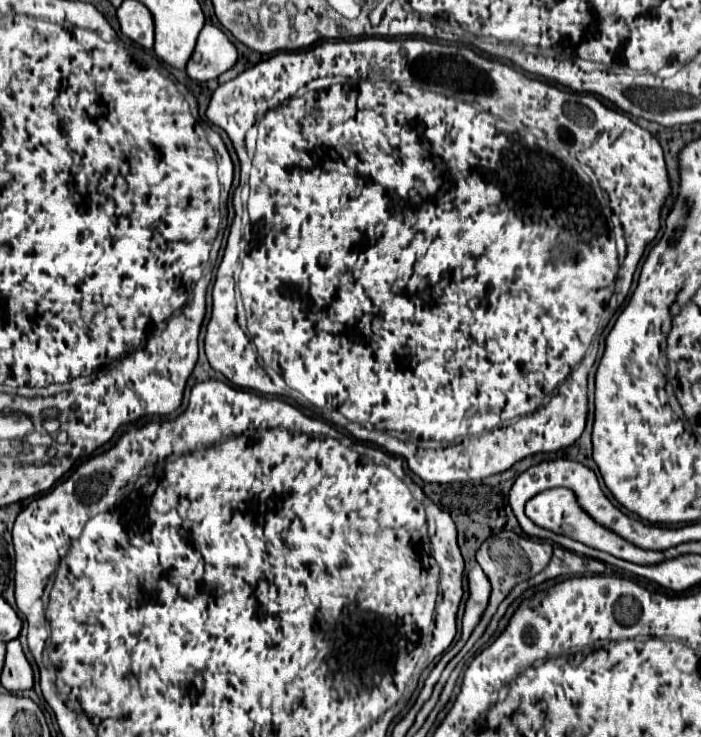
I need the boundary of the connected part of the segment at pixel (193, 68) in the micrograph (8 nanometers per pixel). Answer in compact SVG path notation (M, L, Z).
M205 24L195 52L187 62L187 76L197 82L215 80L237 62L237 50L231 40L213 24Z

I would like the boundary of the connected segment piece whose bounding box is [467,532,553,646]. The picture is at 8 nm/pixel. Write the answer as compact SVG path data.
M499 532L499 534L493 534L491 538L487 538L481 548L477 550L477 562L479 566L483 568L483 572L487 574L491 586L493 586L493 592L491 592L491 600L489 600L489 606L487 606L487 612L483 614L479 626L475 628L475 634L473 638L467 642L467 646L475 644L481 634L485 632L489 620L493 618L493 614L497 612L499 604L509 596L509 592L519 584L519 582L525 582L529 578L533 578L537 572L541 572L549 560L553 556L553 544L549 542L543 542L543 540L533 540L533 538L527 538L527 536L519 536L515 532Z

